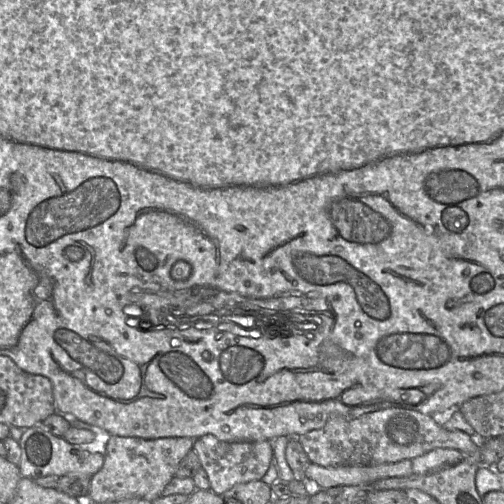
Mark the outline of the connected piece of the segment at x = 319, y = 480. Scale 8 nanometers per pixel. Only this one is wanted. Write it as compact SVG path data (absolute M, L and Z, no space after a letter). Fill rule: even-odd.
M411 459L384 463L377 466L336 466L324 467L309 463L305 479L315 482L321 489L335 486L369 486L380 479L408 477L413 474Z

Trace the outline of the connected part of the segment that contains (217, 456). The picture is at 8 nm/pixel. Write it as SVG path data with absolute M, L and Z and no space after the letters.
M206 434L194 439L193 450L208 476L210 490L217 495L222 495L236 484L261 480L274 462L272 442L269 440L227 442Z

